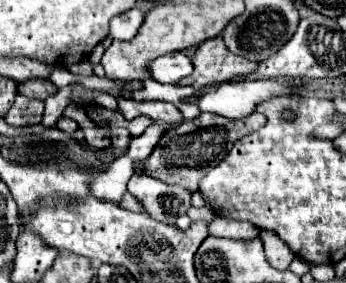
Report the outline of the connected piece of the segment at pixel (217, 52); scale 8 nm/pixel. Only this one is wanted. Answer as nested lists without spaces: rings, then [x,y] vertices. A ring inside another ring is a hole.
[[[222,37],[204,41],[194,53],[194,71],[190,77],[184,77],[180,85],[192,85],[196,91],[208,83],[224,81],[234,75],[246,75],[256,69],[256,63],[230,53]]]

